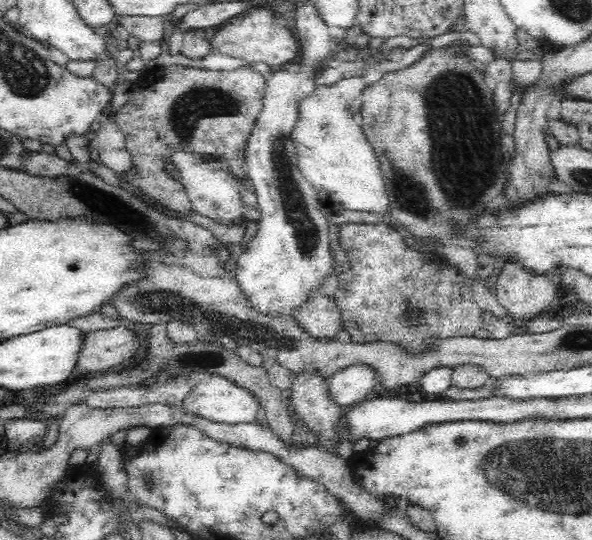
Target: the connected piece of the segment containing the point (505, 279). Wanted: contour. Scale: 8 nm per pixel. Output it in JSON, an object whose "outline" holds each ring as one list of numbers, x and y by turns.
{"outline":[[505,264,495,284,499,304,521,323,537,318,553,302,556,287,551,276,539,278,513,264]]}

